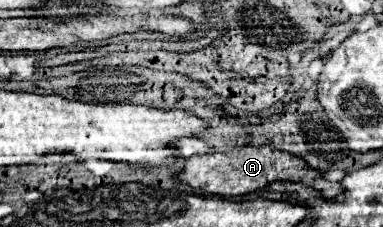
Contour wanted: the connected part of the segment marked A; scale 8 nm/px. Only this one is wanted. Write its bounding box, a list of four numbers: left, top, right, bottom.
[178,145,308,197]

